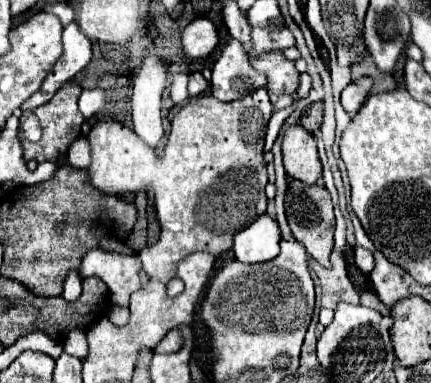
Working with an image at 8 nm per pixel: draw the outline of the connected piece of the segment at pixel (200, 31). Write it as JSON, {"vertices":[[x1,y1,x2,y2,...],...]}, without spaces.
{"vertices":[[196,18,182,30,182,50,190,60,210,56,218,46,218,30,208,18]]}

